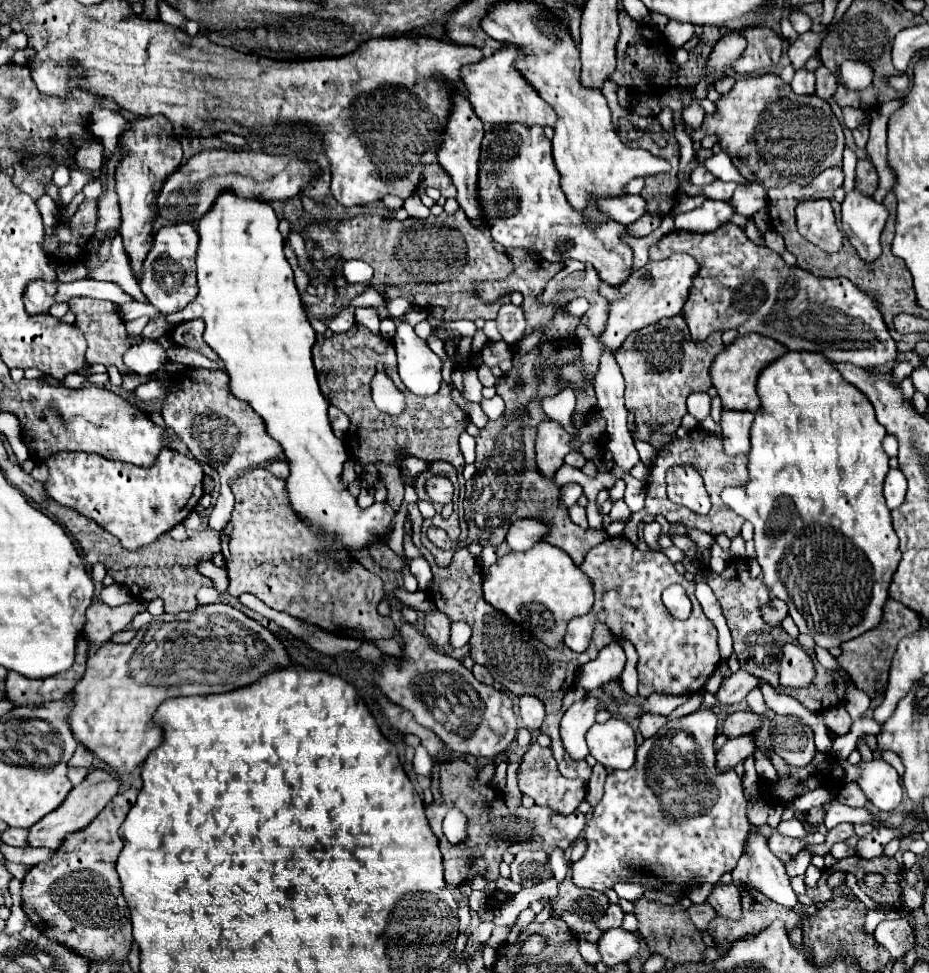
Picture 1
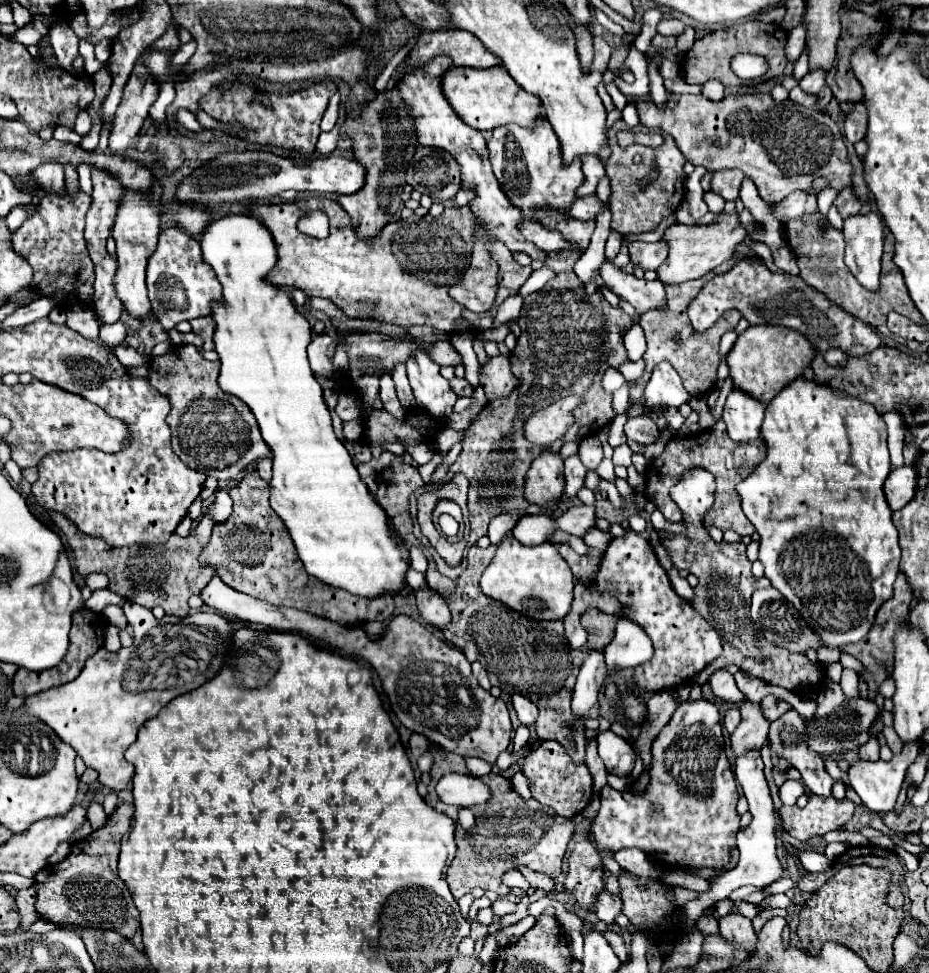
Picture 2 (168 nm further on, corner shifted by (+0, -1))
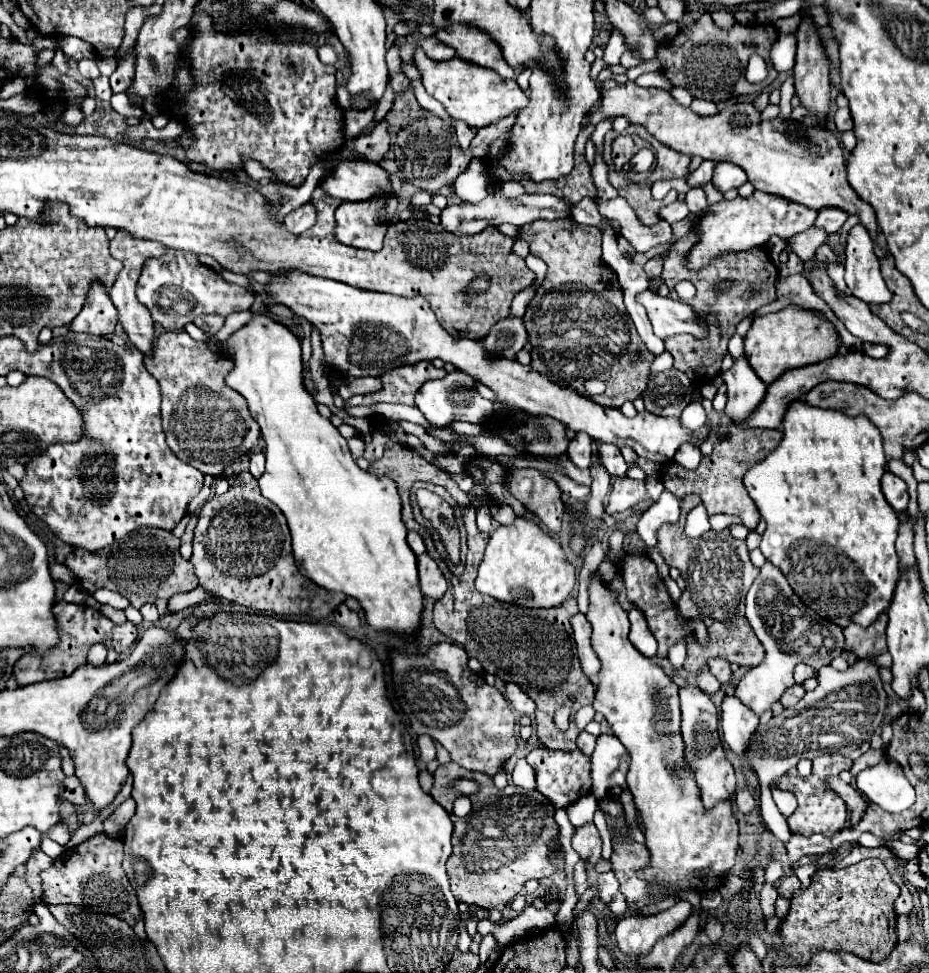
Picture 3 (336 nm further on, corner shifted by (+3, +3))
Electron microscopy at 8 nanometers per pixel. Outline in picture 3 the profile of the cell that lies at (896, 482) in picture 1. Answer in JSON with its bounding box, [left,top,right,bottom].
[882,471,910,511]

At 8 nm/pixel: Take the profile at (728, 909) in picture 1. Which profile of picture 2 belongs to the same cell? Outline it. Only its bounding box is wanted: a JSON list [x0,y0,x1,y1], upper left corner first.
[719,915,757,955]

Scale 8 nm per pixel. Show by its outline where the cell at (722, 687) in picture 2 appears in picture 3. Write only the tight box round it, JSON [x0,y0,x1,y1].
[698,669,720,693]

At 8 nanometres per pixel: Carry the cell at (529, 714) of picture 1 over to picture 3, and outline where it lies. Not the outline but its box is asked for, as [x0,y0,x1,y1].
[506,683,536,717]

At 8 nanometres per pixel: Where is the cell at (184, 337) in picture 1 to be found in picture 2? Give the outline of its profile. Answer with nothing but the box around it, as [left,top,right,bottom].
[191,317,215,349]

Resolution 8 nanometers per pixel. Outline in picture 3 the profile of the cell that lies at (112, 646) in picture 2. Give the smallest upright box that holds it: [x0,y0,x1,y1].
[88,645,106,665]

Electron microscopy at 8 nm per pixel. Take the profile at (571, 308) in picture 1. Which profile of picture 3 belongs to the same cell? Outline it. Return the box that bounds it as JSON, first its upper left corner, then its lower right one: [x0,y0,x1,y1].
[686,160,716,187]

